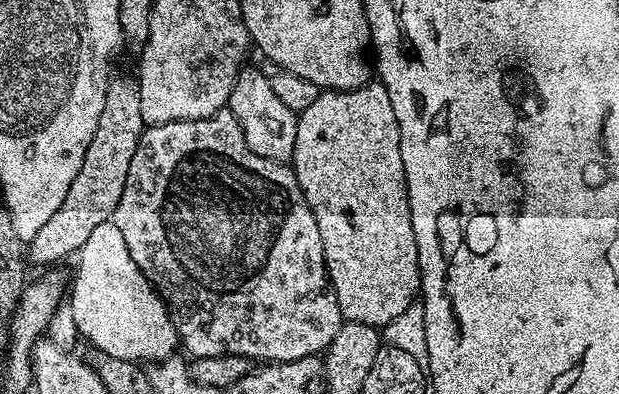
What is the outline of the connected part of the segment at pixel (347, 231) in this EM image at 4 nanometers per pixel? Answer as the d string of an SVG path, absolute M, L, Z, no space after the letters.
M369 82L361 88L349 92L321 91L318 98L314 98L311 106L299 113L296 125L298 134L294 138L294 154L290 167L296 173L296 180L300 183L302 194L314 214L314 222L318 222L318 234L322 234L322 250L324 261L328 267L328 280L332 283L334 294L338 298L340 313L345 321L362 322L366 326L383 329L385 324L394 322L406 306L417 303L420 296L420 267L418 266L418 246L414 242L414 226L410 218L410 202L408 201L408 187L406 186L406 170L402 166L402 146L400 145L400 131L398 118L394 118L394 106L390 106L390 94L382 82Z

